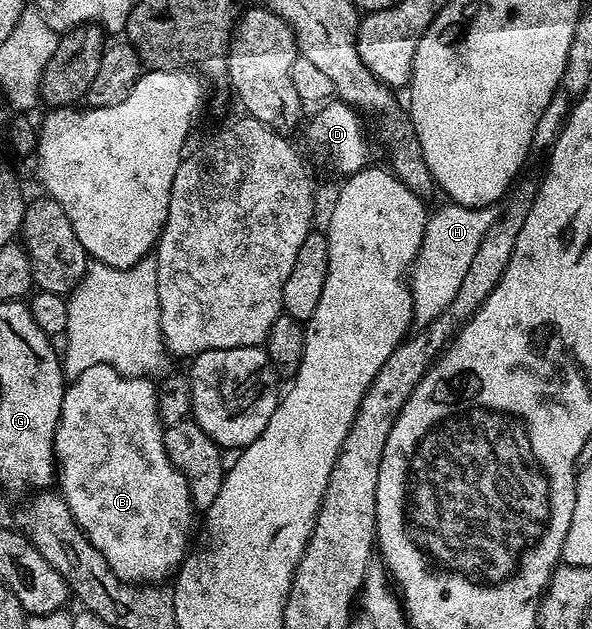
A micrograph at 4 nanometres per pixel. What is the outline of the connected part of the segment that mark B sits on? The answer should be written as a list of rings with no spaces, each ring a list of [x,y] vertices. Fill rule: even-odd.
[[[98,363],[93,369],[85,369],[85,373],[74,376],[66,384],[63,392],[63,404],[61,405],[61,417],[55,434],[55,461],[57,464],[57,487],[61,492],[64,501],[69,505],[77,525],[89,537],[89,541],[109,561],[109,567],[113,573],[117,573],[120,581],[134,583],[136,585],[159,585],[170,580],[183,565],[183,560],[189,554],[187,542],[191,539],[191,522],[195,519],[197,508],[191,501],[187,479],[181,471],[169,461],[169,453],[165,449],[163,440],[164,425],[159,420],[159,406],[157,405],[157,394],[147,395],[146,387],[148,380],[143,377],[124,377],[109,365]]]

